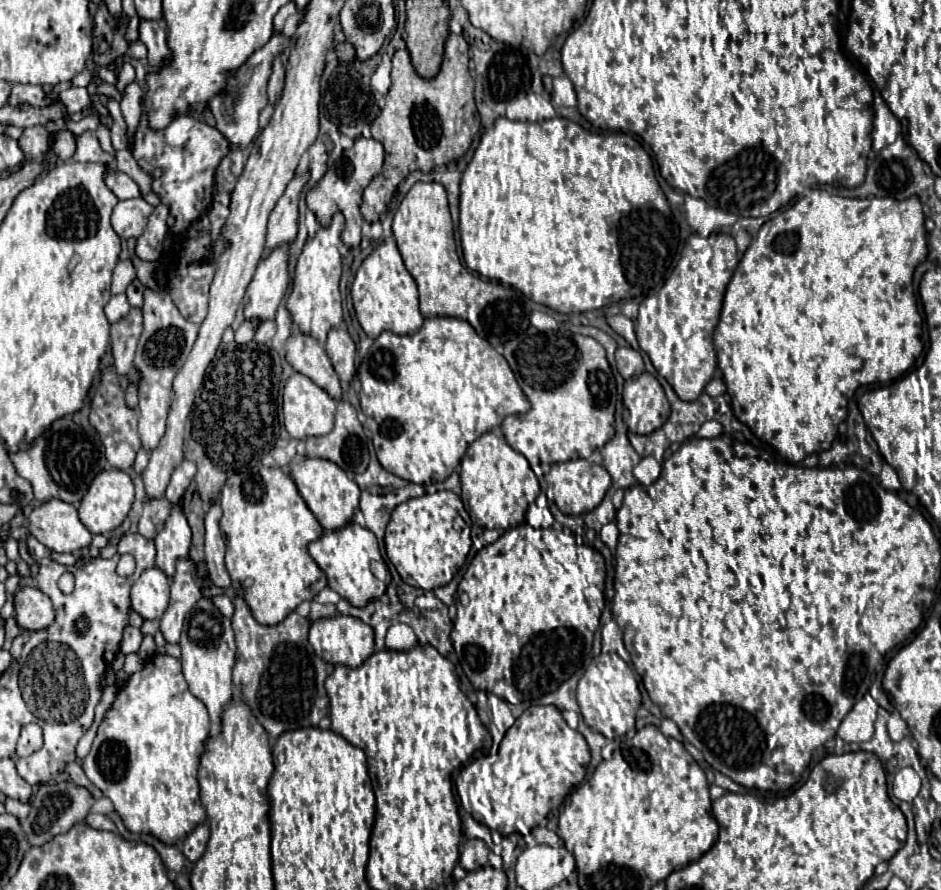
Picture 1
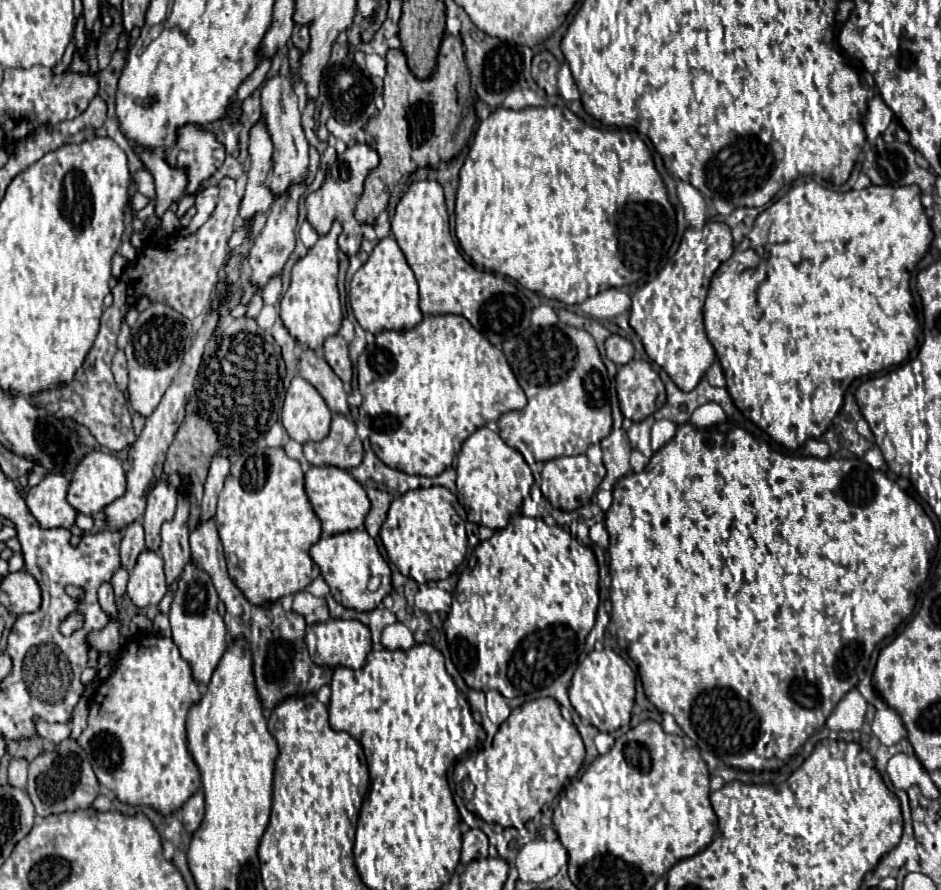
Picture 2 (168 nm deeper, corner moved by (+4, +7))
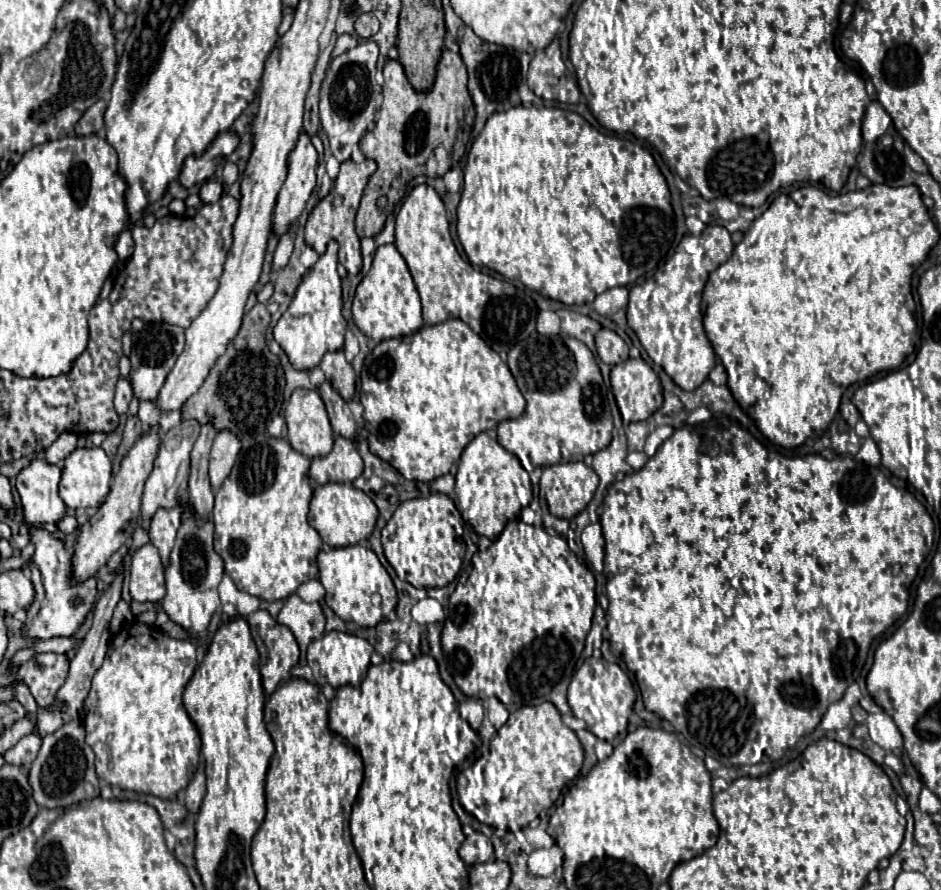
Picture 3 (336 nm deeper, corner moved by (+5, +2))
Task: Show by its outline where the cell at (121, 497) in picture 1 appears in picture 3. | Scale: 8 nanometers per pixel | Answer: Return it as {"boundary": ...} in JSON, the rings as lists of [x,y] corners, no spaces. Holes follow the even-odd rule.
{"boundary":[[[76,447],[62,465],[62,477],[60,477],[60,497],[62,501],[72,507],[100,507],[104,497],[108,495],[112,479],[112,463],[102,447]]]}

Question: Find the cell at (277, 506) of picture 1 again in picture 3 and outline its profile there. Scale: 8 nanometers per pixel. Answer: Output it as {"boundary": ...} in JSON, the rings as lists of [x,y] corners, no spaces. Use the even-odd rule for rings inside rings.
{"boundary":[[[250,437],[242,441],[240,455],[216,493],[212,521],[216,525],[216,553],[224,559],[224,573],[240,591],[246,591],[264,601],[278,601],[292,595],[298,585],[318,575],[316,555],[322,539],[314,527],[308,525],[308,505],[312,499],[310,487],[310,459],[290,447],[286,439],[278,437]]]}

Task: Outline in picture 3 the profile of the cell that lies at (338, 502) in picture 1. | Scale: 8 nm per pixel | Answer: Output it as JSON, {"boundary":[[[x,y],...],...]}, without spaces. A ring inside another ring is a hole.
{"boundary":[[[326,483],[326,485],[314,487],[308,523],[320,533],[324,545],[328,545],[328,547],[358,545],[370,537],[370,533],[374,531],[376,519],[378,519],[378,507],[366,493],[360,493],[360,489],[356,489],[354,485]]]}

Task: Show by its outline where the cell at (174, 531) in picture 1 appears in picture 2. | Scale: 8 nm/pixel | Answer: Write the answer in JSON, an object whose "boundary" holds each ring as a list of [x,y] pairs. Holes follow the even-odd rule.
{"boundary":[[[163,480],[157,482],[157,486],[149,492],[147,498],[147,510],[143,516],[143,528],[145,528],[145,544],[149,550],[157,552],[161,546],[161,526],[167,520],[173,520],[177,508],[177,492],[165,484]]]}

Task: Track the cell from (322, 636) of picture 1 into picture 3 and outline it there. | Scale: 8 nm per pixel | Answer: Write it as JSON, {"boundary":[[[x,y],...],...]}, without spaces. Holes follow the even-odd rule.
{"boundary":[[[326,633],[322,639],[312,641],[312,645],[308,647],[306,659],[308,665],[314,673],[314,681],[318,685],[330,685],[332,689],[338,689],[342,685],[360,685],[360,681],[364,681],[364,673],[370,667],[370,657],[372,657],[372,645],[356,635],[348,635],[348,633]]]}

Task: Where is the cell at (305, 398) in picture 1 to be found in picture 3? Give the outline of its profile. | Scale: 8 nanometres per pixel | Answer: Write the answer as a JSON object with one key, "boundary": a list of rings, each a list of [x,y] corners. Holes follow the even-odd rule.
{"boundary":[[[296,389],[286,407],[286,425],[290,445],[308,459],[328,455],[334,445],[324,401],[318,391]]]}

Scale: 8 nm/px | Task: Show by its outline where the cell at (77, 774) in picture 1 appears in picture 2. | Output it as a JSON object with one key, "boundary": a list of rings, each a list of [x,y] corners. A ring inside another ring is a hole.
{"boundary":[[[35,720],[35,726],[37,726],[39,736],[49,740],[51,744],[59,744],[61,740],[69,738],[69,732],[71,732],[69,724],[47,724],[43,720]]]}

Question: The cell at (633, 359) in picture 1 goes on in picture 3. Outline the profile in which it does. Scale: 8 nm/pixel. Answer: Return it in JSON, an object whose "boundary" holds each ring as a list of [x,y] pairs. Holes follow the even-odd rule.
{"boundary":[[[600,329],[596,333],[596,353],[598,357],[608,363],[608,365],[618,365],[620,361],[628,359],[628,345],[624,343],[624,339],[614,333],[612,329]]]}

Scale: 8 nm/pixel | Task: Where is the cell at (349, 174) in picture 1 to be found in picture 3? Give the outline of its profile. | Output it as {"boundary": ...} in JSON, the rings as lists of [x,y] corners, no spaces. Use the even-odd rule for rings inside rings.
{"boundary":[[[366,159],[362,163],[354,163],[354,161],[344,161],[340,165],[340,173],[336,177],[336,183],[332,187],[332,191],[328,193],[328,197],[324,197],[314,211],[310,213],[308,221],[306,221],[306,235],[304,241],[308,247],[312,247],[314,251],[318,251],[320,255],[326,251],[326,243],[330,239],[338,241],[340,251],[338,251],[338,259],[340,263],[346,267],[348,275],[358,275],[360,267],[362,267],[362,255],[360,255],[360,239],[354,231],[354,217],[356,217],[356,209],[362,197],[362,191],[370,179],[370,175],[376,171],[376,163],[372,159]]]}

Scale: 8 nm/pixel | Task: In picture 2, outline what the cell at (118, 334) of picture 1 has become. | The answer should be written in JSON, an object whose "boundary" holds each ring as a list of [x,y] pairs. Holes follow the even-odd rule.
{"boundary":[[[117,352],[113,358],[113,374],[115,374],[115,382],[121,390],[127,388],[127,360],[123,352]]]}

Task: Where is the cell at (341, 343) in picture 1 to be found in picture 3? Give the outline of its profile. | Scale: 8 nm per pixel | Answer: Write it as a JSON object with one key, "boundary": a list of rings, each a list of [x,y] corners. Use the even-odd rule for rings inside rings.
{"boundary":[[[334,351],[334,353],[326,353],[320,369],[326,375],[326,381],[340,393],[340,397],[344,401],[350,401],[354,397],[356,391],[356,375],[352,365],[346,361],[342,351]]]}

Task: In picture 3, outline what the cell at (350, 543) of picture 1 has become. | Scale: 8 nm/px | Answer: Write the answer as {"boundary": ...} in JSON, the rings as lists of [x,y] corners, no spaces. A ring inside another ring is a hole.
{"boundary":[[[350,545],[350,547],[336,547],[324,549],[318,553],[318,567],[320,567],[320,583],[326,589],[326,605],[342,619],[354,621],[360,627],[376,627],[380,621],[388,617],[398,605],[396,587],[388,575],[388,571],[378,561],[376,553],[364,545]],[[380,593],[382,605],[372,605],[372,595]]]}

